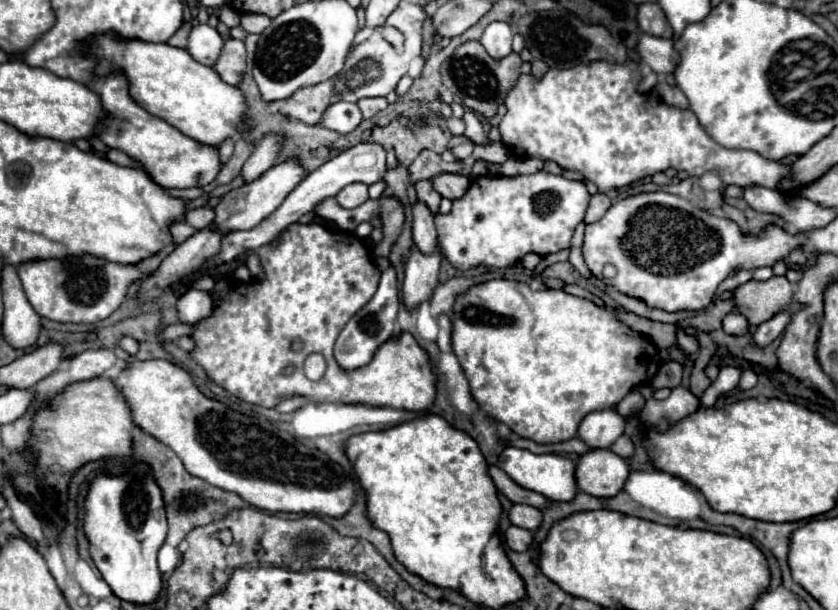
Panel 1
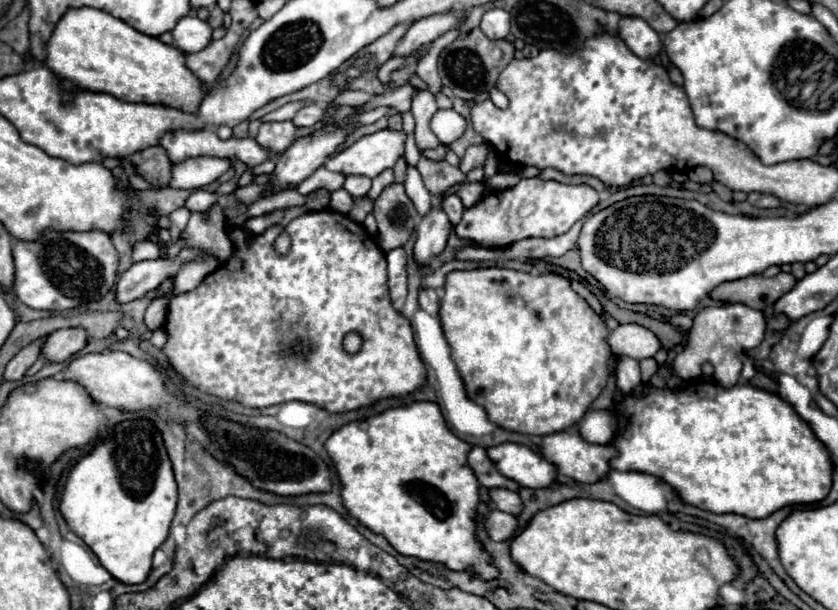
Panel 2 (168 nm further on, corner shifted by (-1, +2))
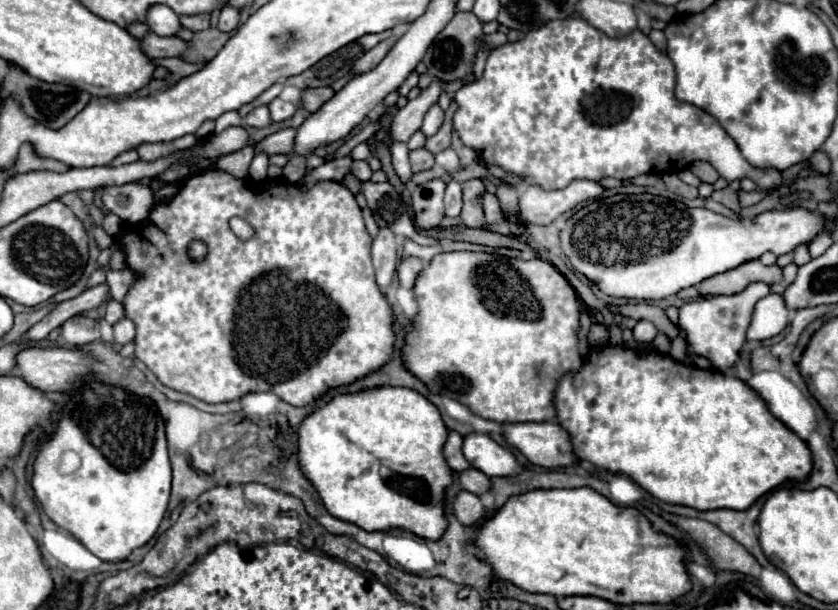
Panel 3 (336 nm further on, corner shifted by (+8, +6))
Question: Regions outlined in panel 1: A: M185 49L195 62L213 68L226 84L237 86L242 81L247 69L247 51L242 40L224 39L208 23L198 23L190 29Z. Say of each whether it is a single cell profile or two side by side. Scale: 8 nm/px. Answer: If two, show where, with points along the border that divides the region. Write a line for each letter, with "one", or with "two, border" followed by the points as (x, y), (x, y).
A: two, border (225, 39), (222, 42), (217, 58), (210, 66)

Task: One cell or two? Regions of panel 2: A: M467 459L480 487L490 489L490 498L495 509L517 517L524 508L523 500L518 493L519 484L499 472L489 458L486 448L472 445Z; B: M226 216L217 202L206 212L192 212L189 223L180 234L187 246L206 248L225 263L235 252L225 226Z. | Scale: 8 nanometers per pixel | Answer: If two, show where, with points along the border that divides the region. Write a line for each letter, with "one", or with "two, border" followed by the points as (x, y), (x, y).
A: two, border (490, 489), (504, 487), (517, 493)
B: one

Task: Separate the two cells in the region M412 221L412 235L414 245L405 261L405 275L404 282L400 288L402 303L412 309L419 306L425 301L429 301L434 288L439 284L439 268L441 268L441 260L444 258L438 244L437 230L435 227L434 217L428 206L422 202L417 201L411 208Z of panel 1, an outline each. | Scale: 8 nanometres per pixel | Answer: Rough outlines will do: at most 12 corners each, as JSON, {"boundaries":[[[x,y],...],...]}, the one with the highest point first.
{"boundaries":[[[422,201],[411,210],[414,245],[424,254],[439,247],[435,214]],[[413,245],[405,261],[402,303],[429,301],[439,284],[440,247],[424,254]]]}

